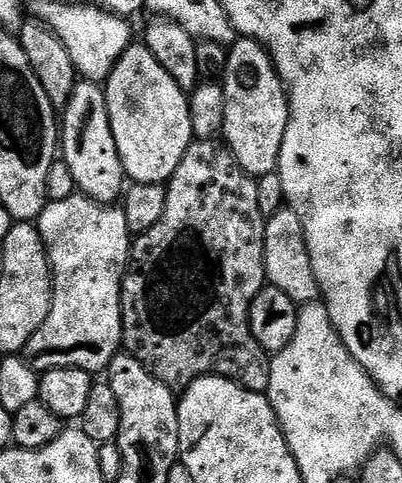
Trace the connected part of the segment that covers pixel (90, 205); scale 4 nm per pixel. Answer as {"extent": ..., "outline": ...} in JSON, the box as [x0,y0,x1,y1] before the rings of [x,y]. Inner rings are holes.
{"extent":[24,194,135,374],"outline":[[[74,194],[71,198],[49,200],[35,223],[45,243],[45,249],[49,255],[49,265],[53,267],[53,305],[47,314],[47,322],[43,322],[43,326],[31,338],[31,342],[24,350],[24,355],[32,358],[35,361],[36,367],[41,370],[51,368],[78,368],[90,374],[98,374],[97,372],[104,373],[108,369],[110,362],[112,362],[113,357],[122,351],[123,337],[125,335],[125,327],[121,321],[121,289],[125,286],[125,277],[131,268],[135,236],[129,230],[129,223],[127,222],[127,214],[125,213],[124,207],[100,204],[98,200],[93,200],[90,196]]]}

